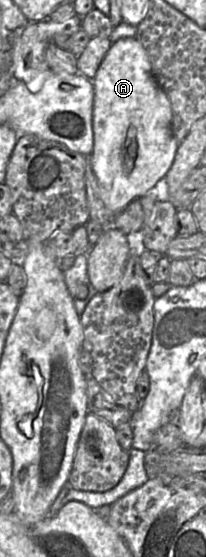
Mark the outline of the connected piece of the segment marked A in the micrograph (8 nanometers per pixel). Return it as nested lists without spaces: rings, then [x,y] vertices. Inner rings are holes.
[[[136,37],[121,38],[111,44],[93,78],[93,85],[93,172],[106,208],[119,214],[130,202],[140,199],[161,179],[165,179],[174,162],[179,142],[171,127],[171,103],[152,72],[145,48]]]

